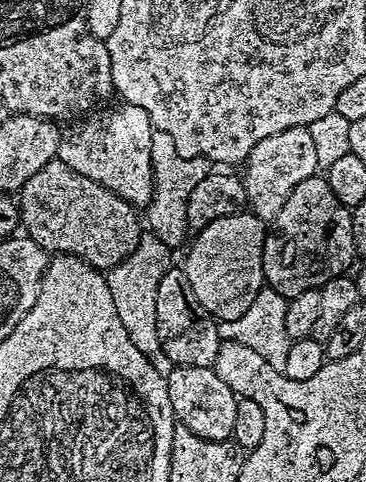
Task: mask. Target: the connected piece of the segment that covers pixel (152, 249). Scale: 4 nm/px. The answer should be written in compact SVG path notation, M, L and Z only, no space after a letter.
M147 232L140 237L137 248L133 248L133 252L129 252L121 264L105 274L109 292L113 295L113 304L117 307L117 316L121 316L125 332L129 332L129 340L137 344L138 350L147 357L149 364L153 364L153 368L157 368L157 372L164 376L173 367L169 356L163 354L161 340L157 336L157 288L160 287L165 272L172 269L171 254L172 251L164 242Z

